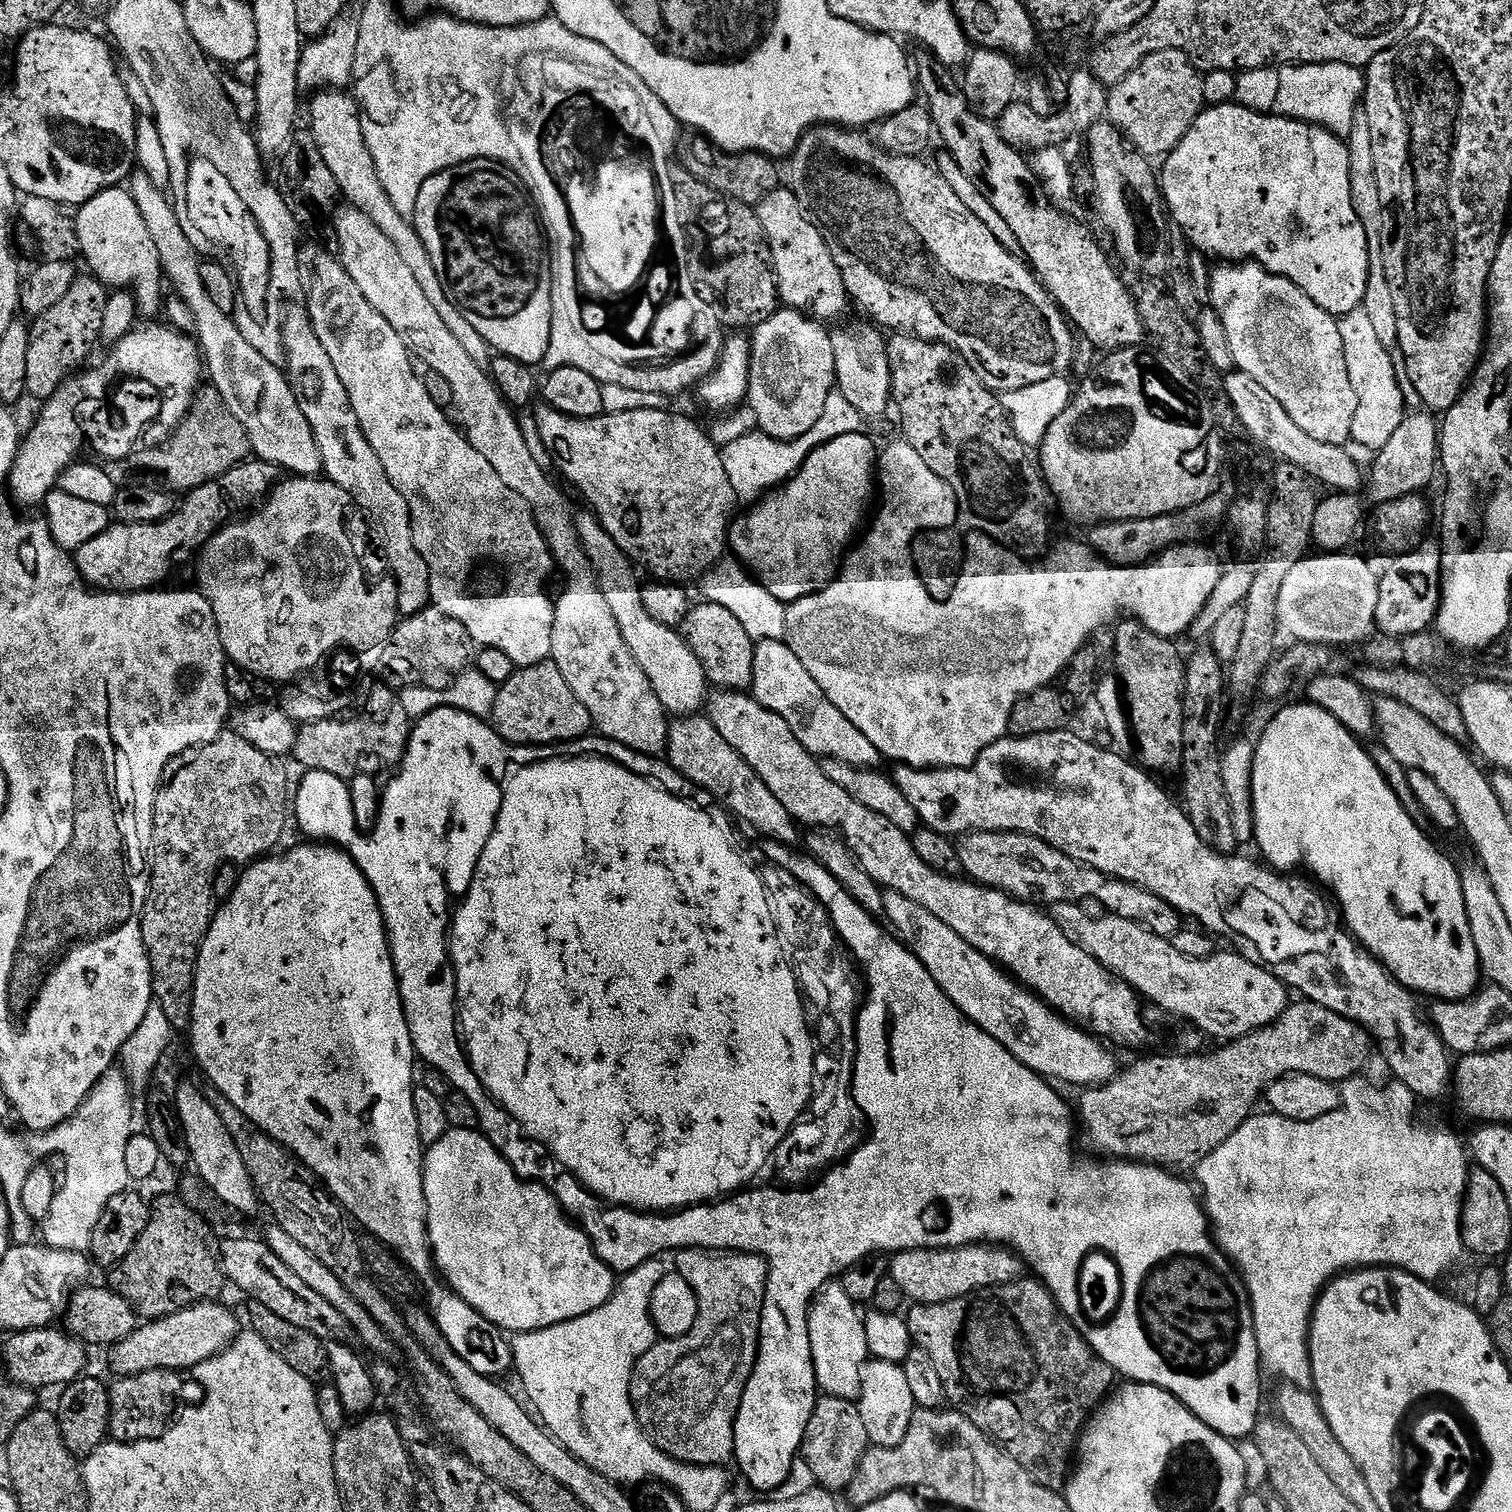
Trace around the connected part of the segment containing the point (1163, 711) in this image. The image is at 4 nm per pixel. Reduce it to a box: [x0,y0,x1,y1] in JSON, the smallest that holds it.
[1112,618,1186,774]

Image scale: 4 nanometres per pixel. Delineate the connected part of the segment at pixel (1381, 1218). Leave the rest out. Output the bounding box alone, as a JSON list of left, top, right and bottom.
[1194,1078,1470,1388]

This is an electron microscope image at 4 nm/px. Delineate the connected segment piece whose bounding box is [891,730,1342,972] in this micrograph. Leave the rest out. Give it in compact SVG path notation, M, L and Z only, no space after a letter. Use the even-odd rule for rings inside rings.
M1067 730L1063 732L1051 732L1050 734L1038 734L1037 736L1017 736L1015 738L995 740L986 750L980 752L980 757L976 759L973 767L911 768L909 764L896 764L894 768L896 772L893 771L891 773L891 778L898 786L898 790L902 790L902 794L906 794L906 799L910 801L910 806L914 806L914 810L920 819L920 824L923 827L934 830L943 836L953 838L959 838L966 832L1027 832L1030 836L1037 836L1039 840L1044 840L1050 846L1062 850L1062 854L1066 854L1083 864L1089 864L1094 870L1102 870L1102 874L1110 874L1114 878L1125 880L1131 884L1137 884L1154 894L1158 894L1158 898L1170 902L1170 906L1174 906L1174 910L1178 910L1181 917L1188 918L1188 916L1193 916L1200 923L1197 925L1213 937L1220 938L1220 935L1224 932L1225 924L1240 939L1239 951L1247 954L1260 967L1265 968L1267 972L1272 972L1276 964L1288 964L1289 962L1294 964L1294 954L1304 954L1304 952L1312 952L1312 950L1322 952L1322 950L1328 948L1328 944L1334 938L1342 936L1342 924L1335 911L1330 913L1330 932L1324 930L1324 932L1318 932L1316 936L1314 934L1300 934L1298 924L1288 918L1288 883L1290 883L1290 875L1281 874L1279 871L1273 870L1263 863L1260 863L1261 865L1255 864L1254 861L1240 856L1241 854L1221 855L1216 852L1211 844L1203 841L1198 836L1185 809L1179 803L1176 805L1152 781L1155 779L1139 763L1133 762L1133 764L1127 764L1123 760L1124 756L1119 751L1111 750L1112 752L1107 752L1106 749L1100 747L1095 743L1082 742L1081 739L1074 738L1074 734Z

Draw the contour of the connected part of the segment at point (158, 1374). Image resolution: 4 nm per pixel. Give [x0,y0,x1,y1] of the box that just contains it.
[108,1370,181,1444]

